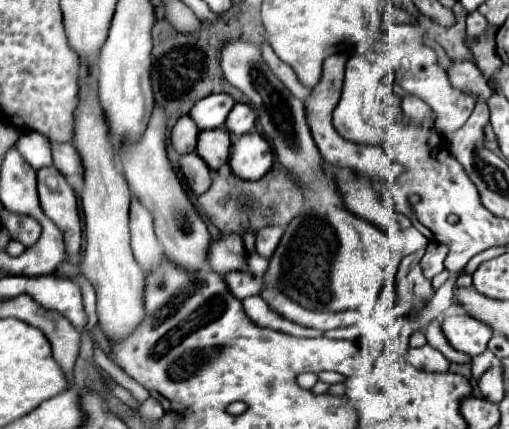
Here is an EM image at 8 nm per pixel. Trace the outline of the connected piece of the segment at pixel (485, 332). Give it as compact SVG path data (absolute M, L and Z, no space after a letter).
M469 314L445 318L443 332L455 350L465 352L469 356L483 354L487 348L487 342L493 336L493 330L485 322L471 318Z

